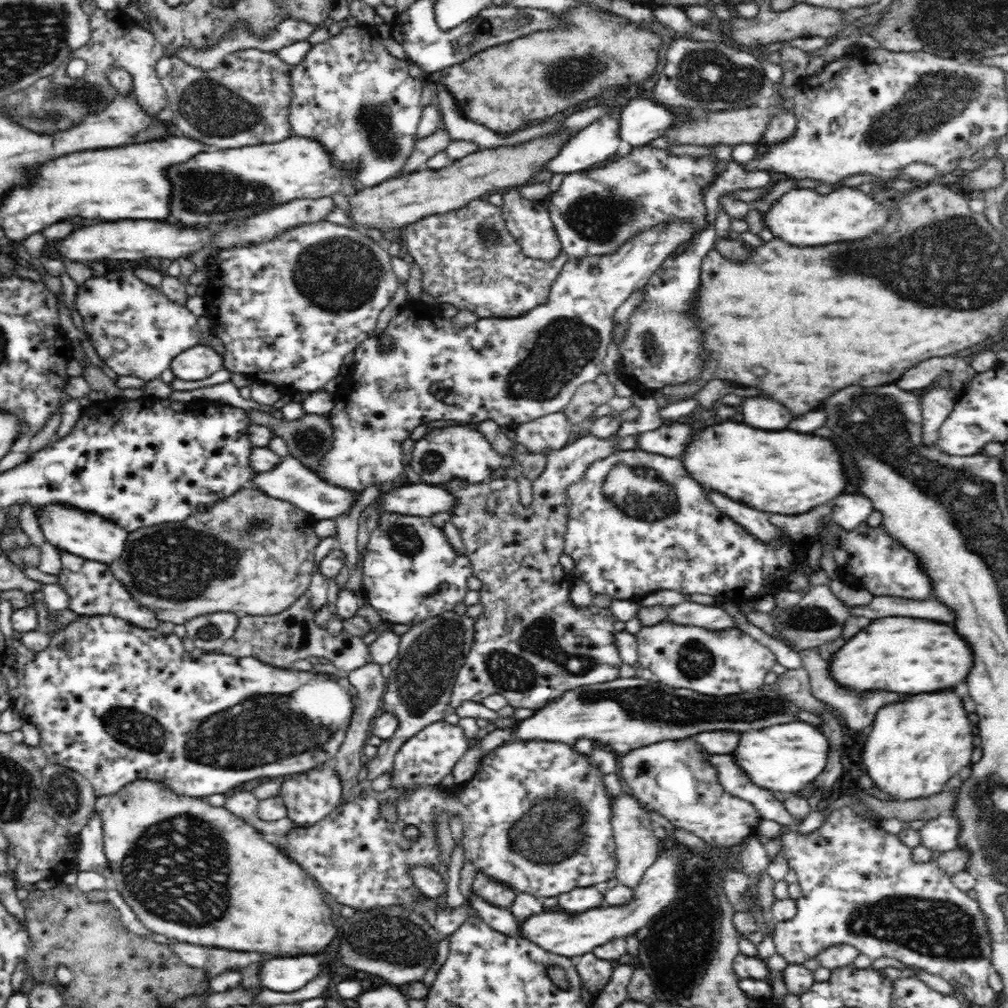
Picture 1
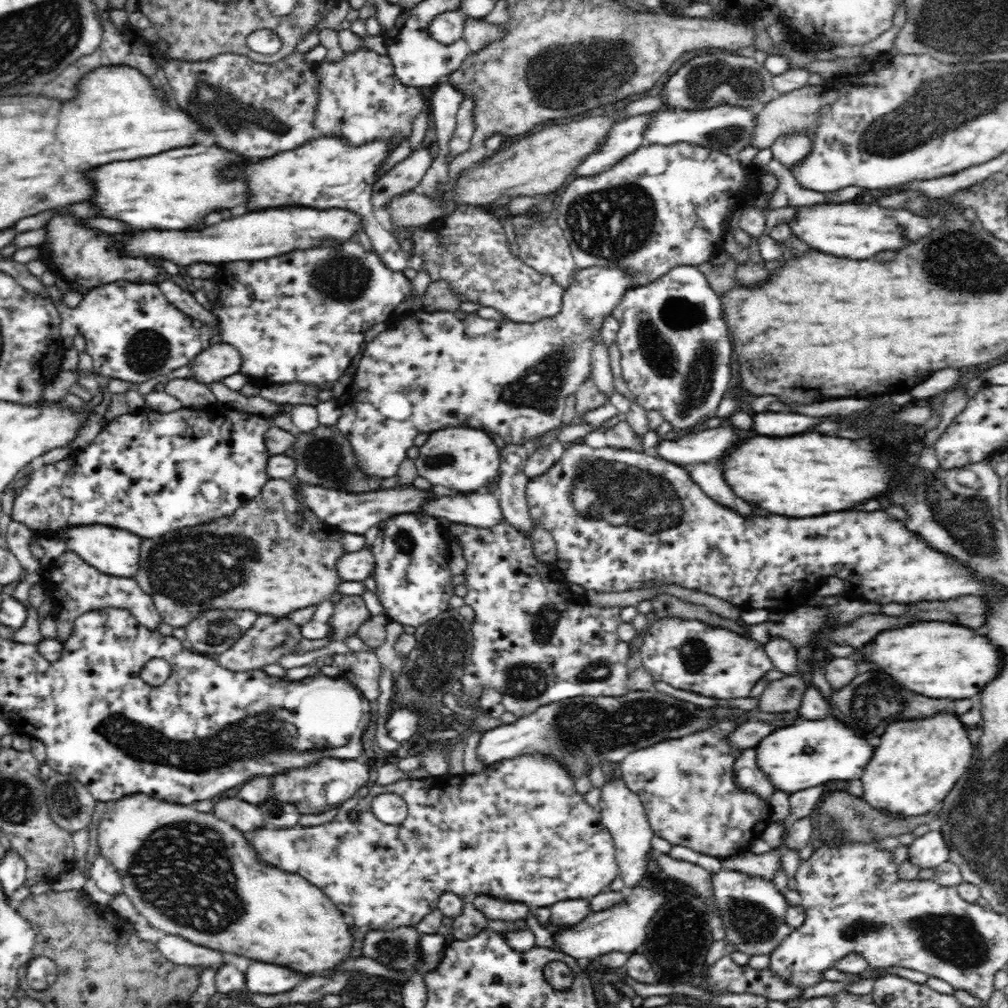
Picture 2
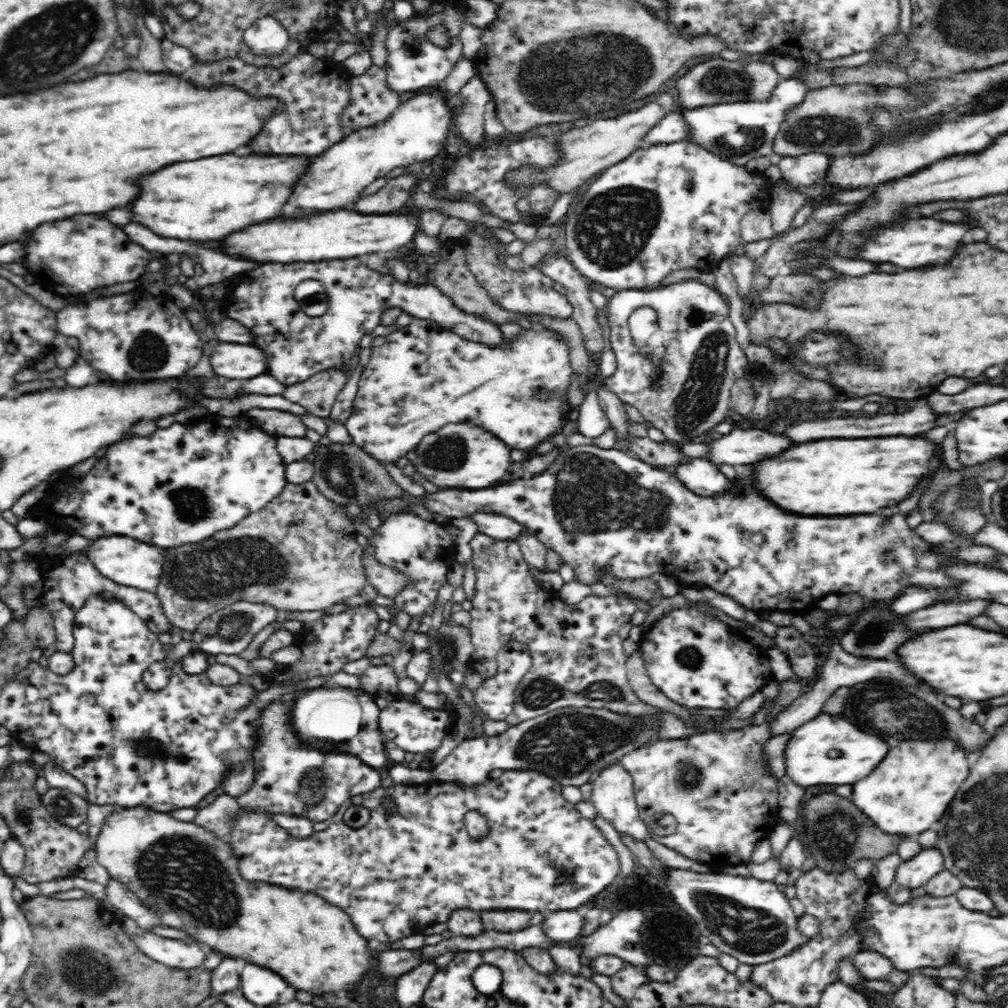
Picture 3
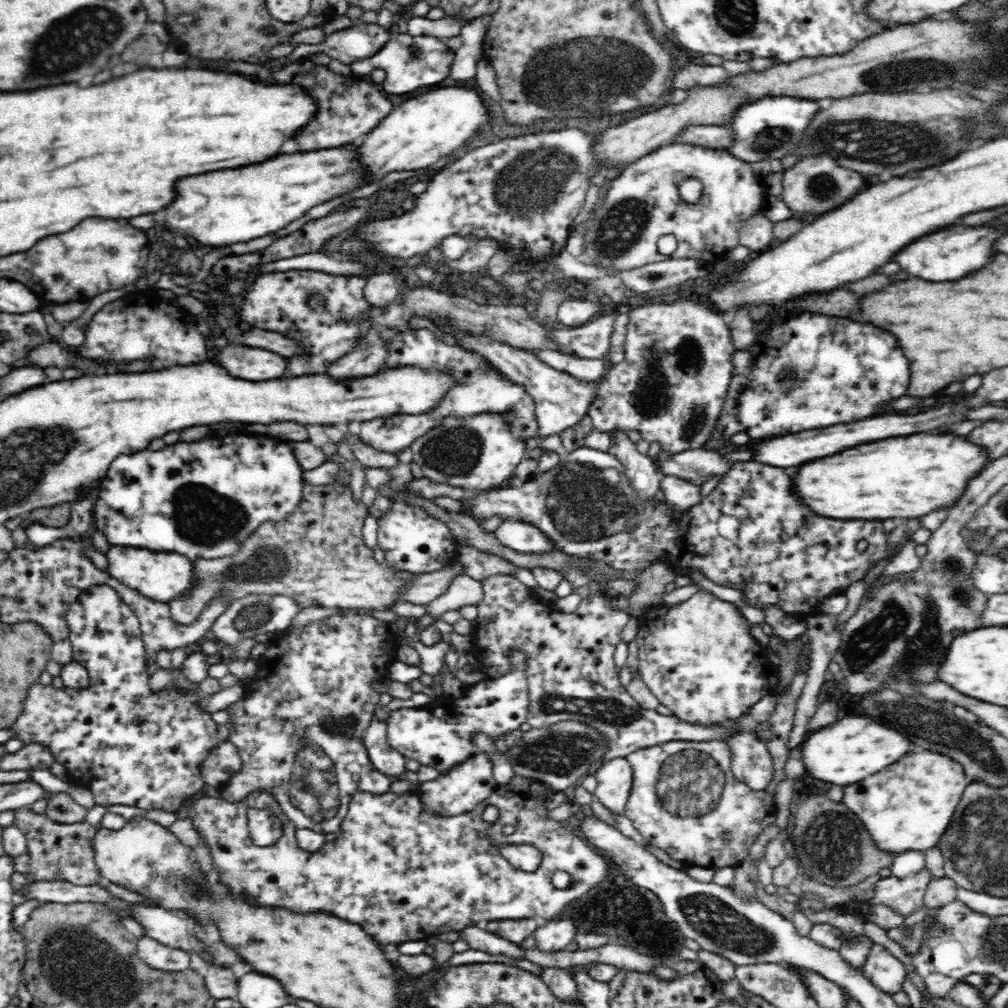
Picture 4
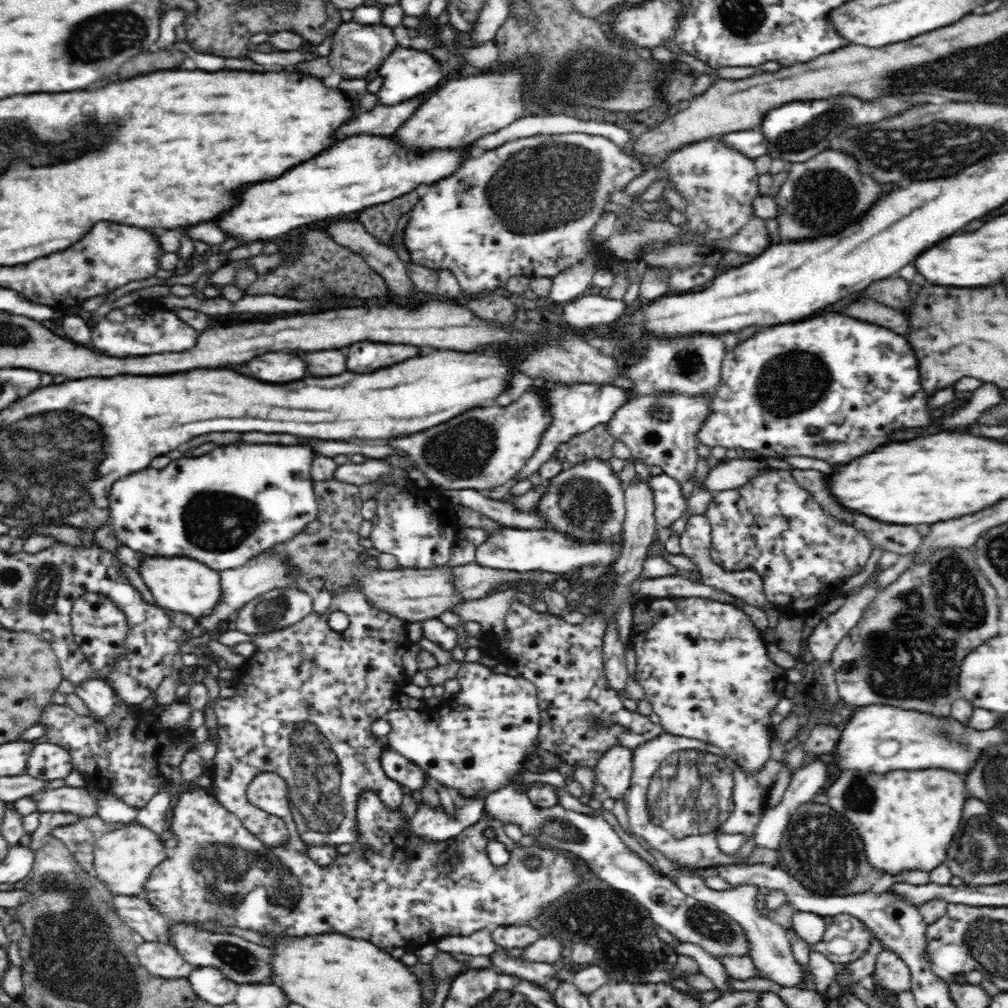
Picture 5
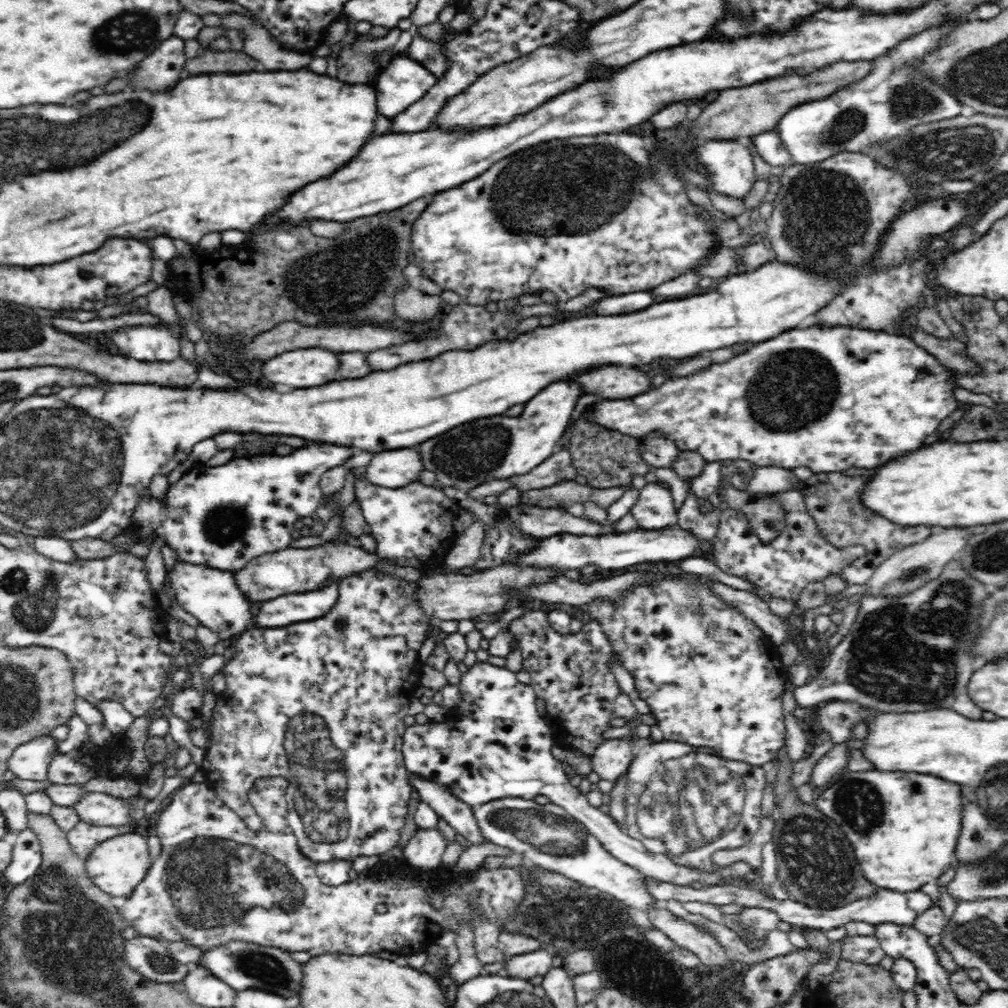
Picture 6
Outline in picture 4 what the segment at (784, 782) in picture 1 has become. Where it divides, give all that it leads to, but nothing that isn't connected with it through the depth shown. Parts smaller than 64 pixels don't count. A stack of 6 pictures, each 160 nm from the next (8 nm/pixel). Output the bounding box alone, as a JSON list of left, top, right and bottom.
[801,712,916,786]

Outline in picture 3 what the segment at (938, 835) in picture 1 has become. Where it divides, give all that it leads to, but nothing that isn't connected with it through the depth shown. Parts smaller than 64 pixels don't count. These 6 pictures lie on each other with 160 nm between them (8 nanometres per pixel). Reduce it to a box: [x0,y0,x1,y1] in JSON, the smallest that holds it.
[894,849,944,890]

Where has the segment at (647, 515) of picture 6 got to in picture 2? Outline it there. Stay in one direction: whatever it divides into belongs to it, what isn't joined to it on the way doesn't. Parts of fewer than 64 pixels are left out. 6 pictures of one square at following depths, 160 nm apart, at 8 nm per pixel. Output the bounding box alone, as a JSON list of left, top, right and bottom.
[686,464,752,517]

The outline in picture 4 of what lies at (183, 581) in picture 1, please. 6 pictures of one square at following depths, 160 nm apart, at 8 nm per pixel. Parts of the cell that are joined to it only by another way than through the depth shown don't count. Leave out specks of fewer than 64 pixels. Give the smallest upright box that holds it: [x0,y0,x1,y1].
[169,485,415,624]

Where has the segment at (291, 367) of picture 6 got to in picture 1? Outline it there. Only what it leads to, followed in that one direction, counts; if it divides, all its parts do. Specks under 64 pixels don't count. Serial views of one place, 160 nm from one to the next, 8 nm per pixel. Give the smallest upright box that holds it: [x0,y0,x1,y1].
[171,345,225,380]

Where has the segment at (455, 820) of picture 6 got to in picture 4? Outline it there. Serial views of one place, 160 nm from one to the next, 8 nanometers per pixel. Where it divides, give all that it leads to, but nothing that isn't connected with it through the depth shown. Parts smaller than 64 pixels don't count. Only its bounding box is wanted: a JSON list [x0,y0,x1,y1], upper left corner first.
[363,719,407,779]

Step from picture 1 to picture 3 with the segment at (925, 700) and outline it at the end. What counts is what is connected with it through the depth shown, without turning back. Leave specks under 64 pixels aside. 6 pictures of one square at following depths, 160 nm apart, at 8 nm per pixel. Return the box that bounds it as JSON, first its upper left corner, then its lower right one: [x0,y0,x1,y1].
[849,740,968,839]

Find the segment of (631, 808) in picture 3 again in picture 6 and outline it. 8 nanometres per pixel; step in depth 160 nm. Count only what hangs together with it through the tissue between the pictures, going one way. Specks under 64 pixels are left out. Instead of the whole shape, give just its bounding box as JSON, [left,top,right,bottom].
[591,738,634,780]

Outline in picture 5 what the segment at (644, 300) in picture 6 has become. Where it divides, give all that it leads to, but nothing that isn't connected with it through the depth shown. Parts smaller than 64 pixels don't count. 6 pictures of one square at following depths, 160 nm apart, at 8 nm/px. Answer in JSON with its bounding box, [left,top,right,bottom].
[564,295,626,328]

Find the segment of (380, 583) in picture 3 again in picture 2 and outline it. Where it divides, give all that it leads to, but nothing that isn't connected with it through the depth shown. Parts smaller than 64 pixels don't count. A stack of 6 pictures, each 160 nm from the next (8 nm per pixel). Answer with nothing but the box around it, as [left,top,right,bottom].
[338,546,376,582]

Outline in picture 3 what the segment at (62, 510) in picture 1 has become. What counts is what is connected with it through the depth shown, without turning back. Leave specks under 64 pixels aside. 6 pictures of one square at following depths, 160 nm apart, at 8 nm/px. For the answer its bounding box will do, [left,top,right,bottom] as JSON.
[83,536,168,593]

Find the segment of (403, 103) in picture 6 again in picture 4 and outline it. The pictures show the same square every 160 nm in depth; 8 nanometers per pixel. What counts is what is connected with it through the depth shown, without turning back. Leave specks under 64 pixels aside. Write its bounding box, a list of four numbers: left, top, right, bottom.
[351,31,455,96]

